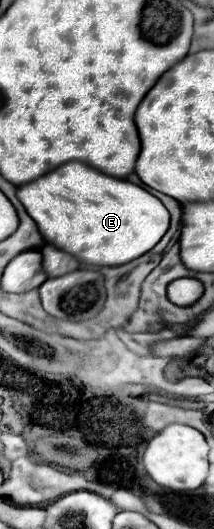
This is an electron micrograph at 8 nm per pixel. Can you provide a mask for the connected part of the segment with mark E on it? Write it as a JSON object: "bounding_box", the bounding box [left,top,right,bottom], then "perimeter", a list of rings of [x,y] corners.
{"bounding_box":[17,162,169,266],"perimeter":[[[67,162],[55,168],[53,172],[43,174],[31,184],[17,188],[17,198],[25,206],[27,214],[37,222],[45,242],[55,244],[57,248],[71,252],[85,266],[121,266],[127,264],[145,252],[149,252],[169,228],[169,212],[159,198],[149,194],[145,188],[131,184],[129,180],[111,178],[95,168],[89,168],[83,162]]]}

